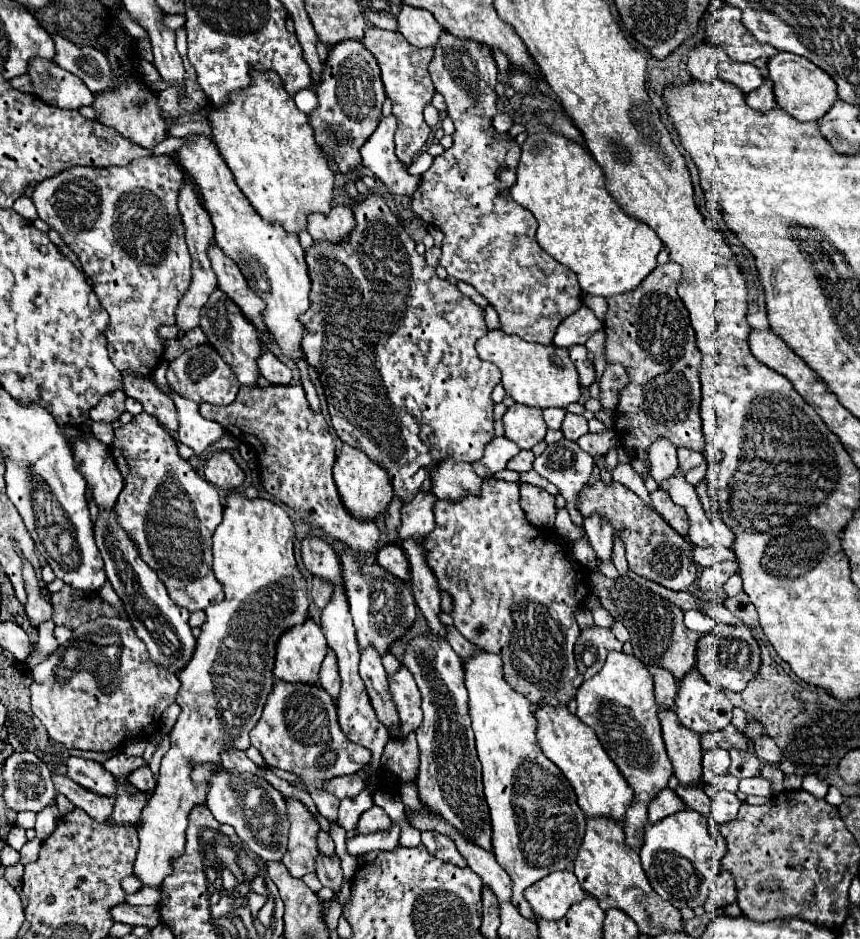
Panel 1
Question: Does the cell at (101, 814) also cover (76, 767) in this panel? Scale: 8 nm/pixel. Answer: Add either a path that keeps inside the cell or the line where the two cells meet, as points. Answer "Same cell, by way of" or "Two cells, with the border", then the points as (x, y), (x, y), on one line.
Two cells, with the border (66, 775), (75, 783), (81, 785), (81, 787), (93, 793), (98, 793), (105, 797), (114, 797)

